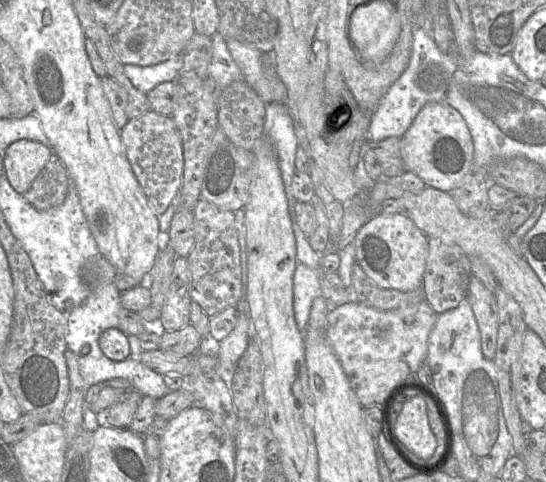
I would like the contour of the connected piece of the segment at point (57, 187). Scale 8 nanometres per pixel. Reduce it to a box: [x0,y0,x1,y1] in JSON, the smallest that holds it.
[23,153,72,211]

